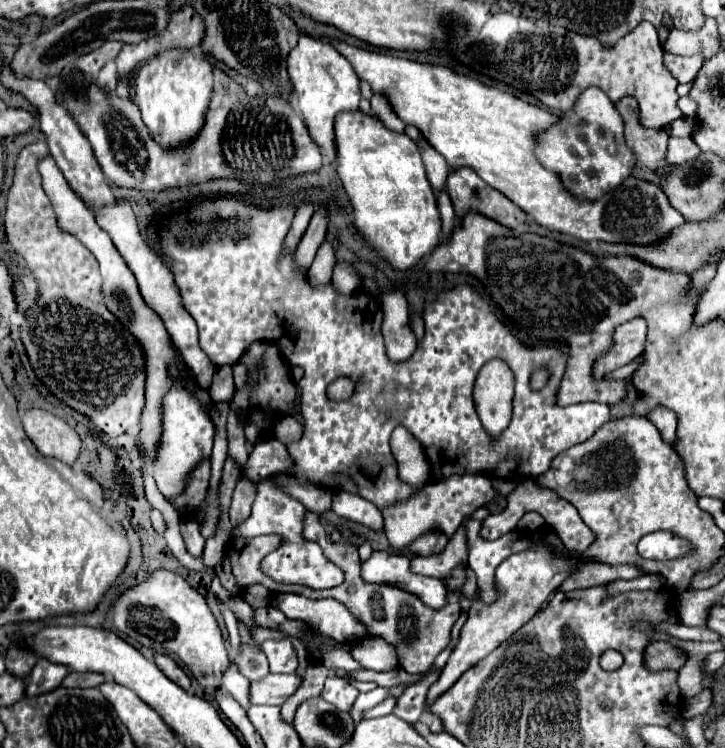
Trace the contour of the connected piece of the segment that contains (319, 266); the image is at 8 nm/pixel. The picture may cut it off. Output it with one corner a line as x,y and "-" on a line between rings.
324,240
322,246
318,248
318,254
308,270
308,282
312,286
328,284
332,278
332,268
336,264
336,246
330,240

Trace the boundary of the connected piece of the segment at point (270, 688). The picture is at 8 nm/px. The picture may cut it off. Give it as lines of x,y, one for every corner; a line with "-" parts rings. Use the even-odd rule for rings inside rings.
268,674
262,680
250,682
250,704
282,706
296,692
300,680
296,674

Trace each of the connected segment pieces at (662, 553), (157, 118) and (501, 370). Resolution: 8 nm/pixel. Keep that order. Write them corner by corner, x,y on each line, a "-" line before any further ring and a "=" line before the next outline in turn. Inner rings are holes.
656,530
640,538
638,554
650,560
676,560
688,556
692,552
692,544
668,530
=
164,50
164,54
158,54
158,58
148,60
138,72
136,72
136,104
140,106
142,120
150,128
150,134
156,142
160,142
166,148
176,148
188,144
192,138
198,136
198,132
204,126
204,114
210,106
212,98
212,64
206,54
194,56
190,50
=
490,360
480,368
473,389
474,406
490,436
498,436
510,424
513,393
514,374
504,360

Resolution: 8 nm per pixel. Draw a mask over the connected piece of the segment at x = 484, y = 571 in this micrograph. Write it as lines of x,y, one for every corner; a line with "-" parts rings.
470,514
464,516
462,524
466,528
468,566
476,572
480,598
486,604
492,604
498,598
498,588
494,584
494,570
496,570
496,566
504,558
508,558
510,554
532,548
532,542
528,538
518,536
516,530
512,530
512,532
508,532
508,534
496,538
496,540
486,540
486,538
480,536
482,522
474,520

